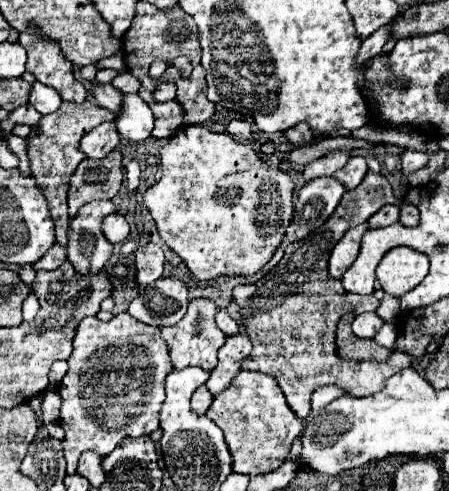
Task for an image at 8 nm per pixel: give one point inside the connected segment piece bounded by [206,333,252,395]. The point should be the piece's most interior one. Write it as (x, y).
(230, 355)

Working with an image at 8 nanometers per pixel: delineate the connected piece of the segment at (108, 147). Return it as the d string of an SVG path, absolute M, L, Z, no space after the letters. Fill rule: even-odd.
M102 123L82 137L80 149L86 157L102 159L118 145L118 141L120 141L120 137L118 137L116 125L114 123Z

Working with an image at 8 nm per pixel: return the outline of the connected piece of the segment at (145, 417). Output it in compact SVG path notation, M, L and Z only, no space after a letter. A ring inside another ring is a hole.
M118 313L114 315L110 321L100 321L98 317L86 317L82 319L82 323L76 327L74 331L74 339L72 339L72 355L68 357L68 373L64 375L62 383L58 385L58 393L62 397L62 409L60 409L60 427L64 429L66 437L64 437L64 457L68 461L68 473L76 473L76 465L78 465L78 457L82 451L96 451L100 457L106 457L110 451L114 451L114 447L120 443L120 439L124 437L142 437L142 435L150 435L158 429L158 411L162 407L164 401L164 377L168 375L168 371L172 369L172 363L168 359L168 347L164 343L164 339L160 337L160 329L144 325L136 319L132 319L128 313Z

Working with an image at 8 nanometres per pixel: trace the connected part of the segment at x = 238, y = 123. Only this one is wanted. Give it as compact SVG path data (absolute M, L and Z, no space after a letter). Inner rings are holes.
M232 119L228 123L228 133L234 135L236 139L240 139L240 141L248 141L250 133L252 133L250 121L246 121L246 119Z

